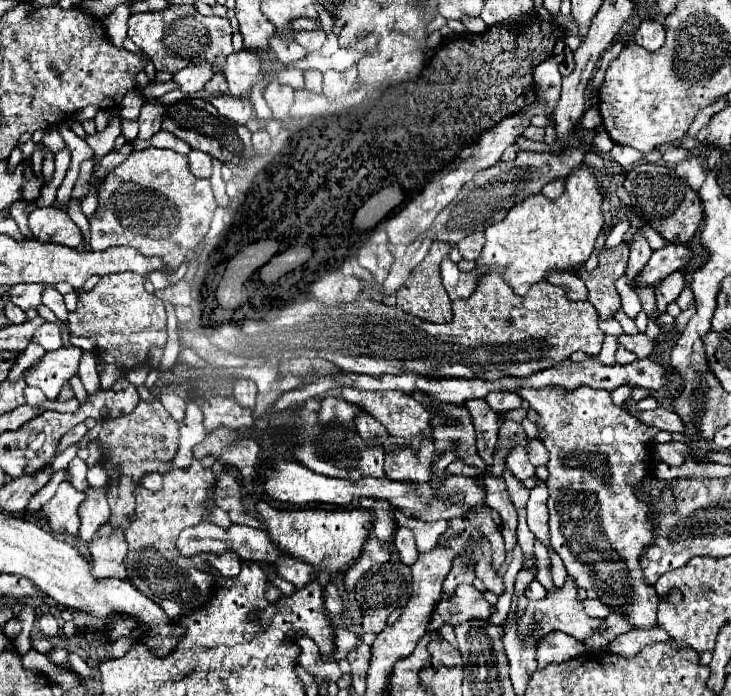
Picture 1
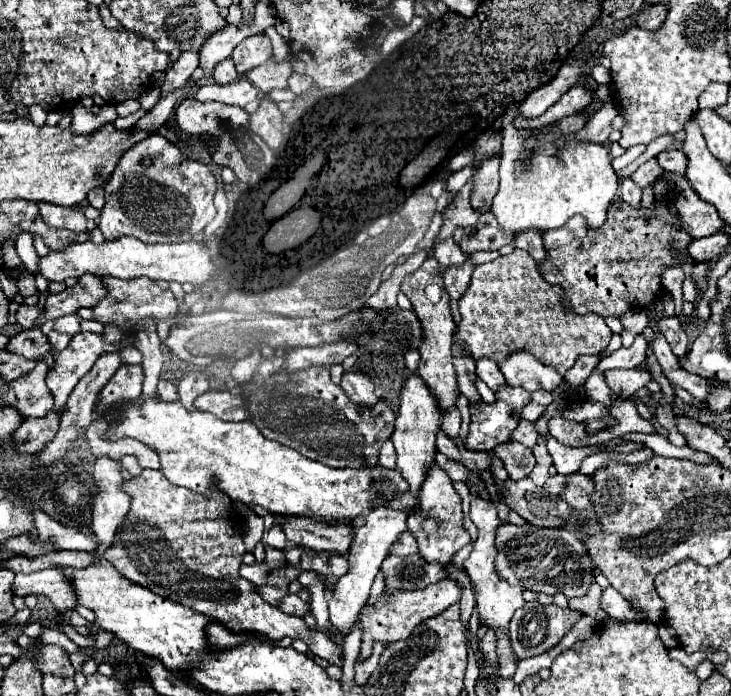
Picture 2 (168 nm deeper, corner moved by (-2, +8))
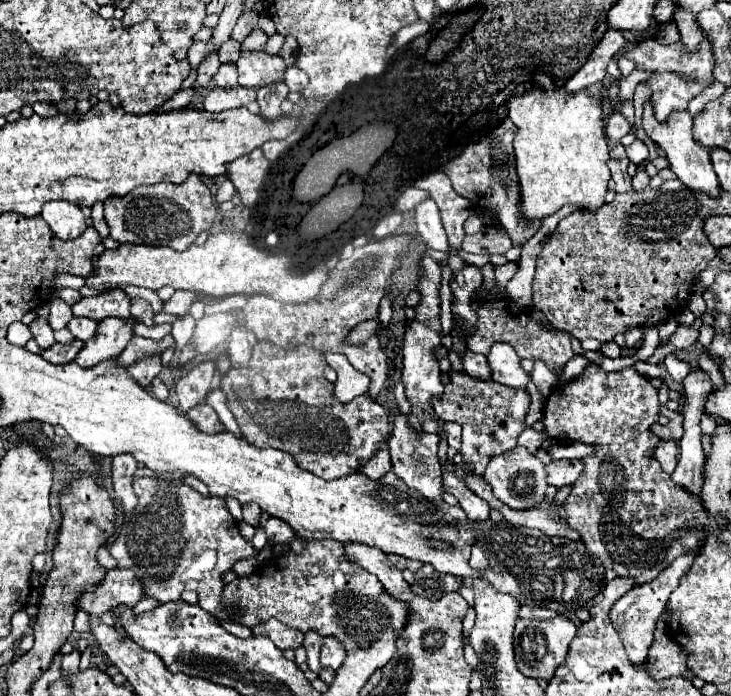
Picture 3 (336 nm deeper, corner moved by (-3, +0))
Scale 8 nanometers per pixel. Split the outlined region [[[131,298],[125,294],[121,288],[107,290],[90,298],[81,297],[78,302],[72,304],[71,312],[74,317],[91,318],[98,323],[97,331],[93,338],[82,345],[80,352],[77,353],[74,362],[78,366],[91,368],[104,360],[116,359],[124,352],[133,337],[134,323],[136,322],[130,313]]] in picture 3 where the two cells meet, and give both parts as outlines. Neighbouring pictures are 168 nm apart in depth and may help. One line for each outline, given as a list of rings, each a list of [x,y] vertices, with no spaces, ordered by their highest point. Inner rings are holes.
[[[118,287],[90,298],[81,297],[70,307],[74,317],[91,318],[98,323],[108,317],[128,320],[131,317],[130,304],[131,298]]]
[[[108,317],[99,321],[95,335],[82,345],[74,362],[78,366],[91,368],[104,360],[116,359],[129,345],[135,322],[133,317],[128,320]]]

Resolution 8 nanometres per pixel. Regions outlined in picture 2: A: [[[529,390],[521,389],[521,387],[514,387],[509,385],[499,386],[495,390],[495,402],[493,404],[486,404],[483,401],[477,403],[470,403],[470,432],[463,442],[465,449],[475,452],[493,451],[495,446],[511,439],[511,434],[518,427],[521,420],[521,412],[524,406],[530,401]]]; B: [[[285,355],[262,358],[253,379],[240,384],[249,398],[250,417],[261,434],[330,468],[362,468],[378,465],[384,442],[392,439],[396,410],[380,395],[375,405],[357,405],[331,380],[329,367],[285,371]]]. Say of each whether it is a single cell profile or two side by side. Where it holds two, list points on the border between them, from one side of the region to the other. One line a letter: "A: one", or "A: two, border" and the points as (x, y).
A: one
B: one

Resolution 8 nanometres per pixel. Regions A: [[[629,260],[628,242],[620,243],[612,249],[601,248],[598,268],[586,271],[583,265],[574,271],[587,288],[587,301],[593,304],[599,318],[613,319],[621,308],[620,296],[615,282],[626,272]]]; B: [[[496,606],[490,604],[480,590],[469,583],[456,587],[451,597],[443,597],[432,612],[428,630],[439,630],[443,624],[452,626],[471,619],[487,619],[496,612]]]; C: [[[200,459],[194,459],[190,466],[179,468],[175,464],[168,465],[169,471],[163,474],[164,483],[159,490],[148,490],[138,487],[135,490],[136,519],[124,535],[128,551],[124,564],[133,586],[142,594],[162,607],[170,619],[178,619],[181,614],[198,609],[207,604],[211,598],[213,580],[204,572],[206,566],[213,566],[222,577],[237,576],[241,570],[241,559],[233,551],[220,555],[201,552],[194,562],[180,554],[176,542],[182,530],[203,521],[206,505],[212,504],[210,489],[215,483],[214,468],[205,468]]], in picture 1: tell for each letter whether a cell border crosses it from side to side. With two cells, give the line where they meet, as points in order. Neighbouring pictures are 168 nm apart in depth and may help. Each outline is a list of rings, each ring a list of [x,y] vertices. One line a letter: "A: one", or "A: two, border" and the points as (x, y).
A: one
B: one
C: one

